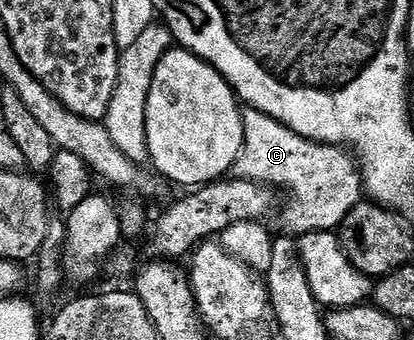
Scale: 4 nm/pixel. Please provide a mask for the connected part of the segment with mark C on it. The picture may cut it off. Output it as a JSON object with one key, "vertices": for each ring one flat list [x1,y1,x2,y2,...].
{"vertices":[[242,107,242,124,244,125,244,141,242,151,238,154,236,175,239,179,247,179,253,183,264,183,279,192,290,194,290,204,283,206,282,227,287,236,301,237,310,231,334,231,348,217,348,213,364,199,362,172,351,152,332,143,317,143,311,139,300,137,280,121,268,117,251,107]]}

